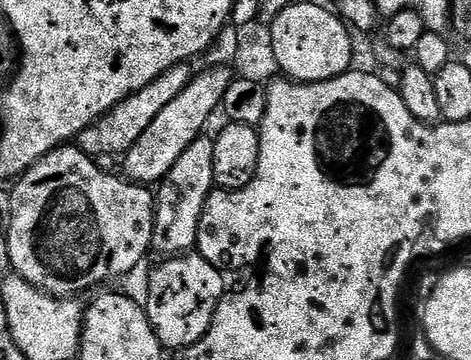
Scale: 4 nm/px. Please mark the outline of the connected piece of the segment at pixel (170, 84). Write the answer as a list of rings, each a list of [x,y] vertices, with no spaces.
[[[181,64],[162,72],[162,76],[158,76],[153,82],[146,84],[146,88],[134,92],[126,100],[119,102],[110,112],[103,114],[97,122],[87,126],[78,139],[81,152],[90,154],[93,158],[101,156],[102,153],[110,153],[115,156],[127,154],[129,148],[134,144],[134,140],[138,140],[138,136],[142,136],[142,132],[146,132],[146,128],[150,128],[150,120],[154,120],[154,116],[158,116],[158,112],[162,112],[162,108],[170,100],[174,100],[174,96],[178,96],[178,92],[182,92],[182,88],[186,88],[186,84],[192,82],[194,77],[192,68],[191,65]]]

